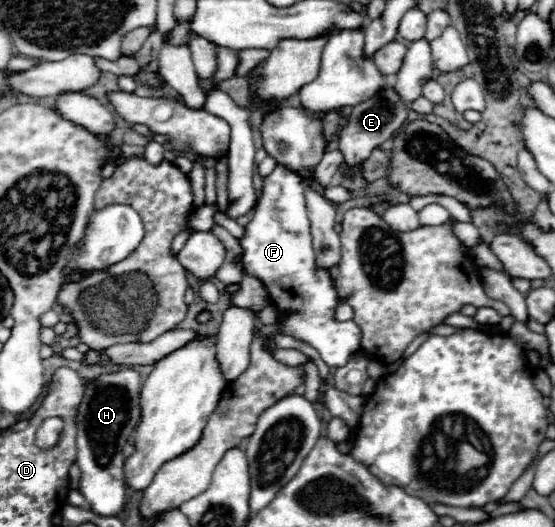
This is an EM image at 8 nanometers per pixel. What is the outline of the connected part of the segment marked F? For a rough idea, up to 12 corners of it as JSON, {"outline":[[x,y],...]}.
{"outline":[[264,178],[238,240],[282,312],[280,334],[330,368],[360,350],[316,266],[304,180]]}

